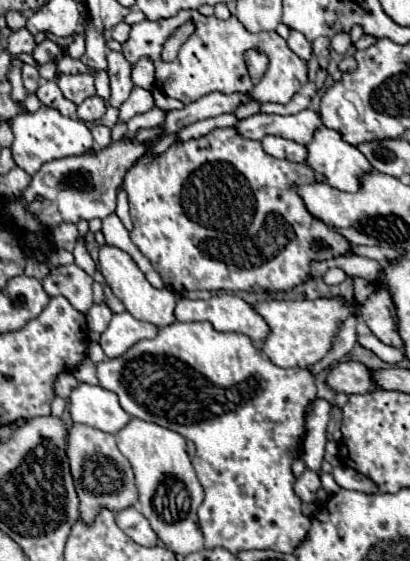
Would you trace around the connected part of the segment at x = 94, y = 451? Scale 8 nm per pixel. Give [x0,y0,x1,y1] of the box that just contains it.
[67,422,137,524]

